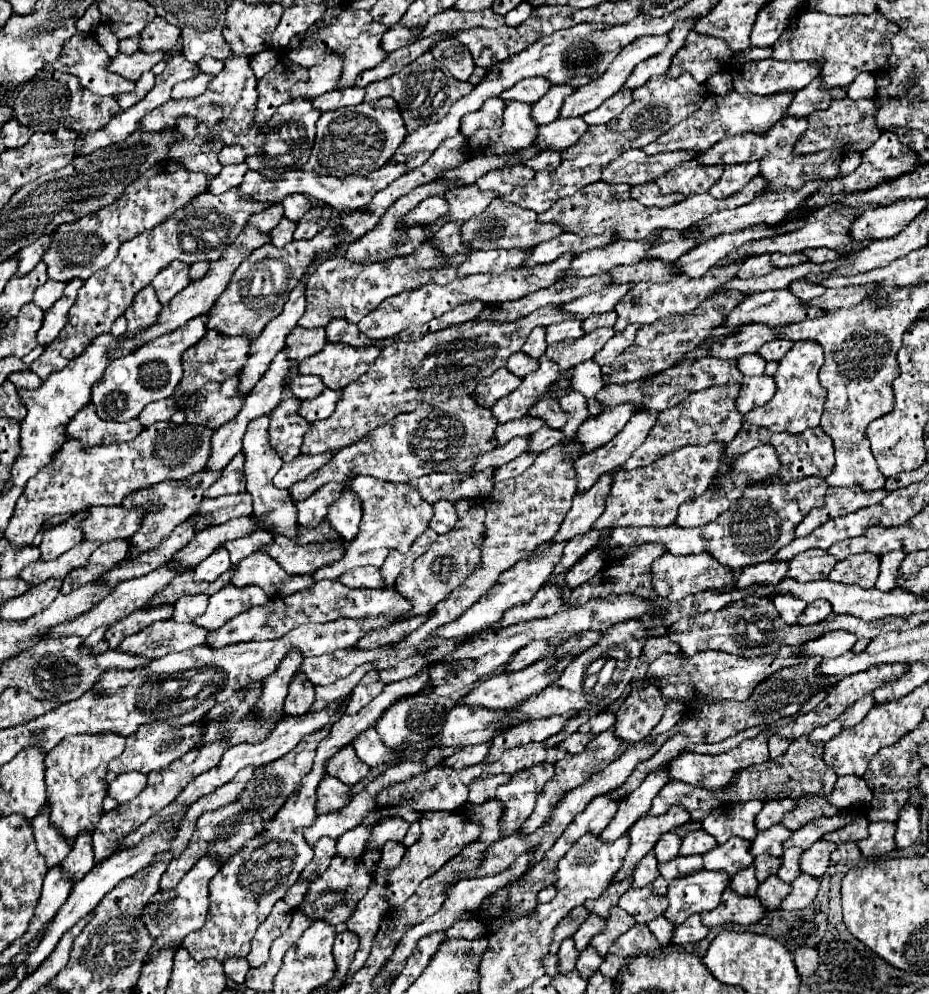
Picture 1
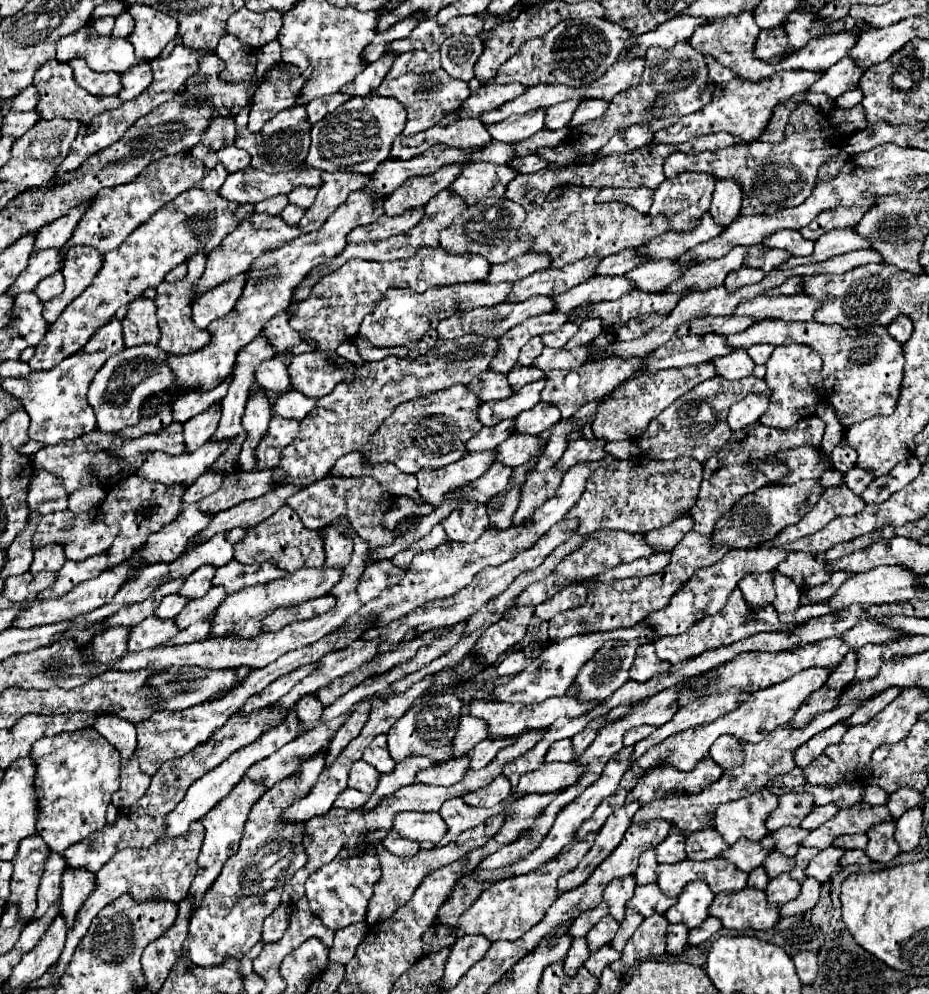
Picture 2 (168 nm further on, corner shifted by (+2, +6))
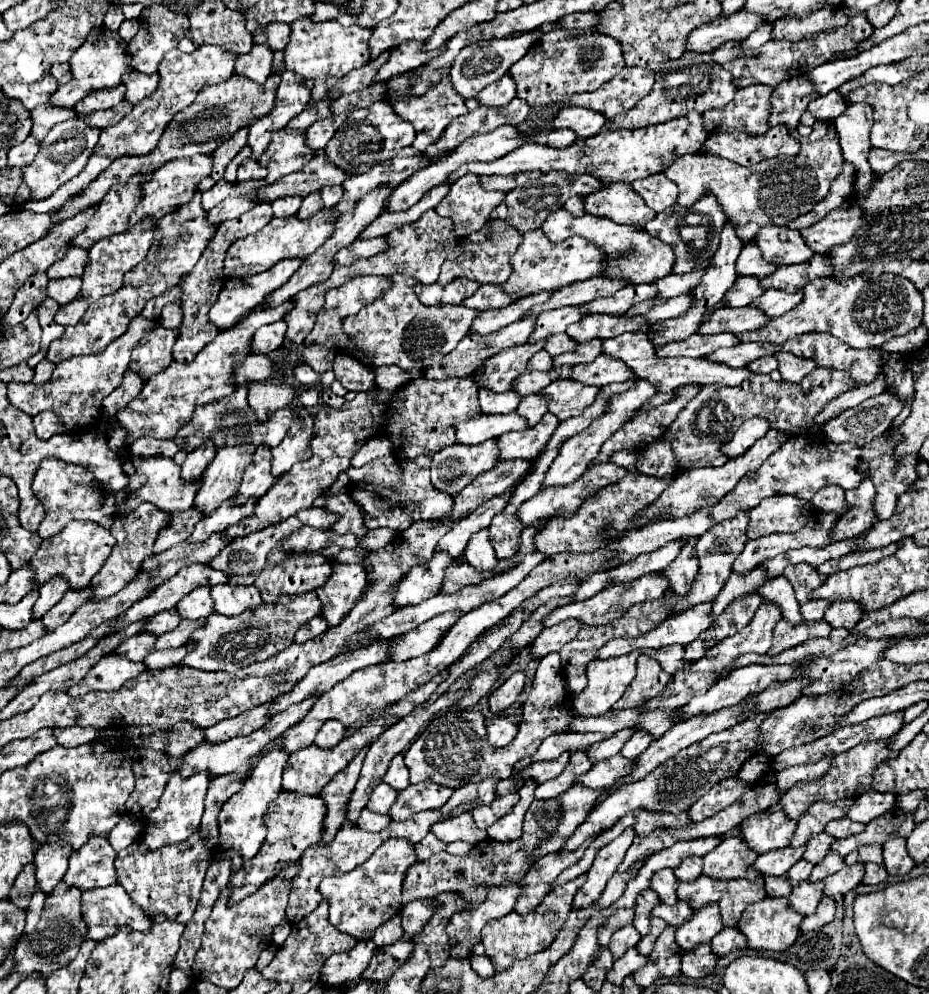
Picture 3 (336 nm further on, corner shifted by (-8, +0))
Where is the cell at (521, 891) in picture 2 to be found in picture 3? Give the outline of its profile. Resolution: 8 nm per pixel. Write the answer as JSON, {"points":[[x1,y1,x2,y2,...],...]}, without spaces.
{"points":[[580,876,580,878,576,878,564,886,558,886,556,890,546,894,542,904,534,912,530,912,526,916,510,912,508,916,486,924,486,928,482,930,482,944,486,948,486,956,494,962,496,972,508,970,514,960,524,960,526,956,542,952,554,942,554,936,558,934,558,930,566,922,566,916,572,910,572,900,584,882,586,882,586,876]]}

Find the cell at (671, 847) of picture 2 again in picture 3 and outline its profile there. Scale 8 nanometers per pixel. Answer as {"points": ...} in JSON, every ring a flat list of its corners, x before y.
{"points":[[688,856,682,860,682,864,678,868,674,868,674,874,678,876,678,880,696,880,702,874,702,858,698,856]]}

